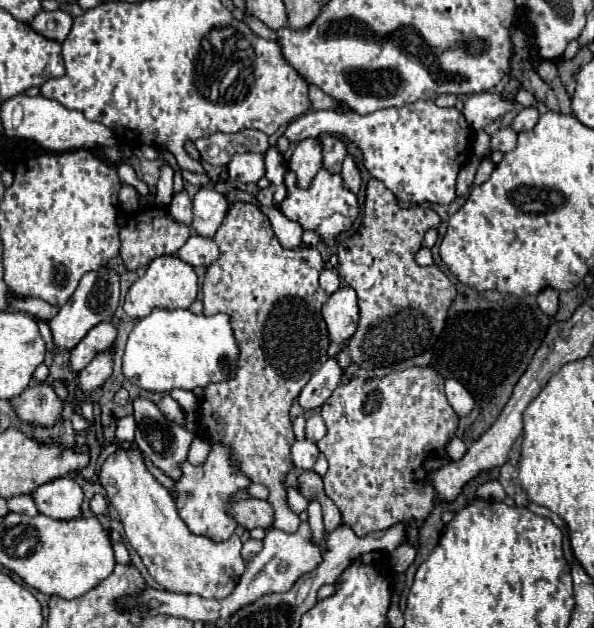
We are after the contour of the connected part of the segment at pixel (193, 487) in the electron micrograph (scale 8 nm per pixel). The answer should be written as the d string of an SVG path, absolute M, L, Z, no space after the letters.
M213 444L209 458L203 466L193 466L185 462L183 466L183 478L175 482L179 498L177 498L177 510L183 522L189 526L193 534L205 534L213 538L215 542L227 540L235 528L237 522L229 518L227 514L227 498L239 490L245 490L249 486L249 480L241 474L237 466L229 464L229 448L221 444Z

